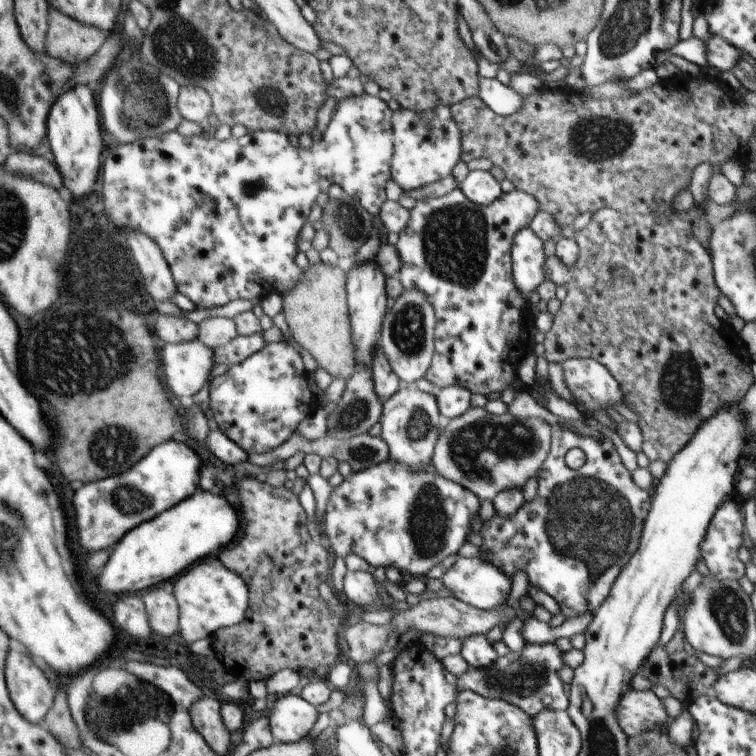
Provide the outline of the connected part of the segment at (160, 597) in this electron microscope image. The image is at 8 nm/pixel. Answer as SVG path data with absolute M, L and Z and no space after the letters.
M164 586L148 589L140 594L146 602L147 615L151 617L153 634L164 638L177 636L179 632L179 606L175 593Z

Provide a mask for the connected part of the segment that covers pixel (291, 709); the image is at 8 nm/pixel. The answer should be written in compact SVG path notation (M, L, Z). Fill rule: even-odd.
M288 693L271 700L267 713L275 742L294 743L307 737L319 712L301 695Z

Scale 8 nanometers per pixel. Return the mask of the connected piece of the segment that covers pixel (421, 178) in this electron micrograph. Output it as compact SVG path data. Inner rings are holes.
M440 104L422 112L401 107L392 112L391 123L391 179L402 188L404 194L452 174L454 166L462 156L462 132L451 114L450 107Z

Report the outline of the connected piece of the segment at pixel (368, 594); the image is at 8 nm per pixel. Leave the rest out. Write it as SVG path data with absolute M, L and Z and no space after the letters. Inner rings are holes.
M347 571L344 576L344 594L348 600L360 606L370 606L380 599L375 580L376 577L368 571Z

